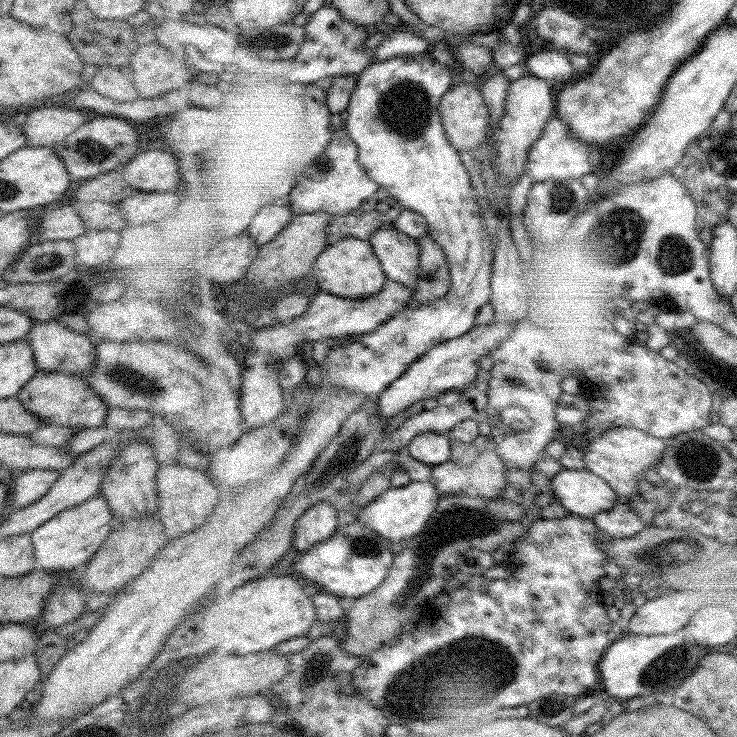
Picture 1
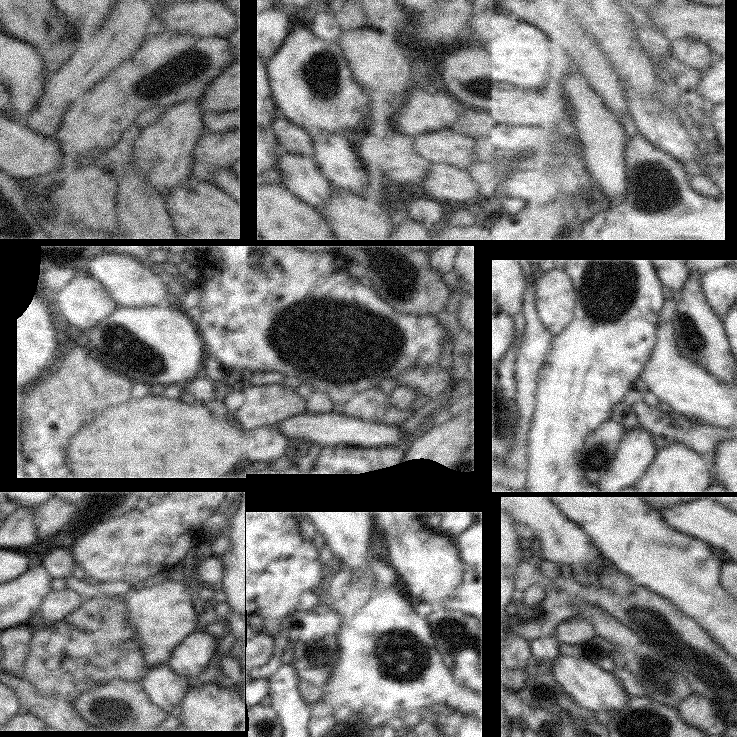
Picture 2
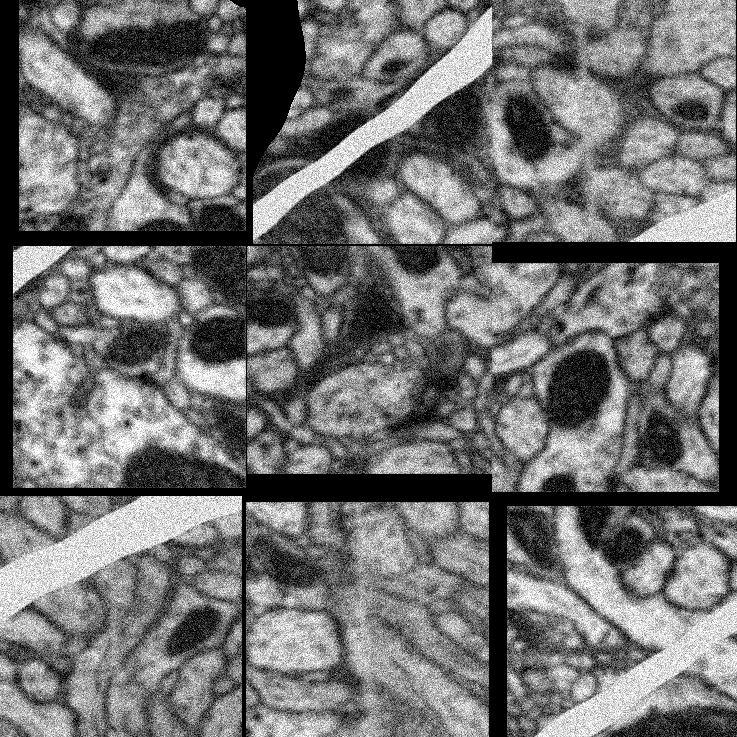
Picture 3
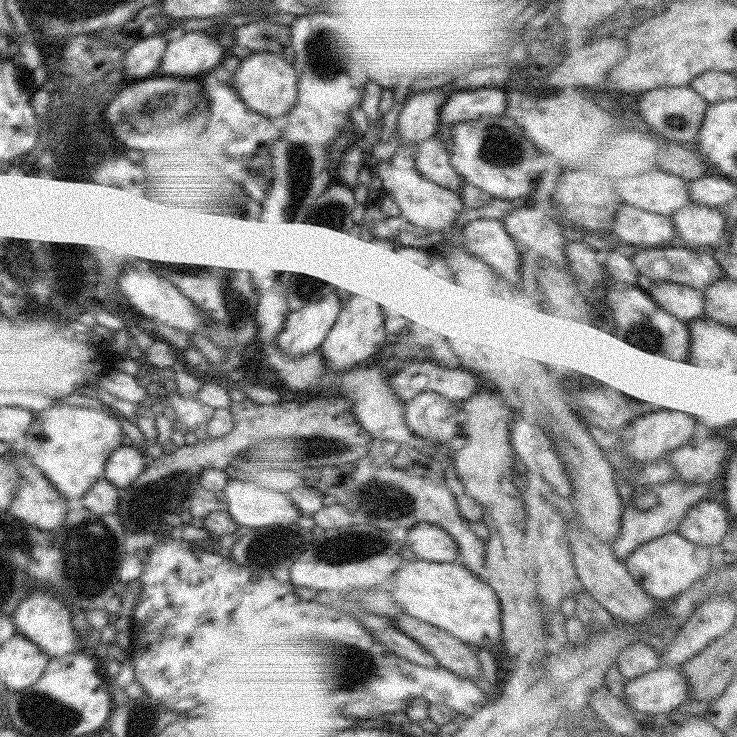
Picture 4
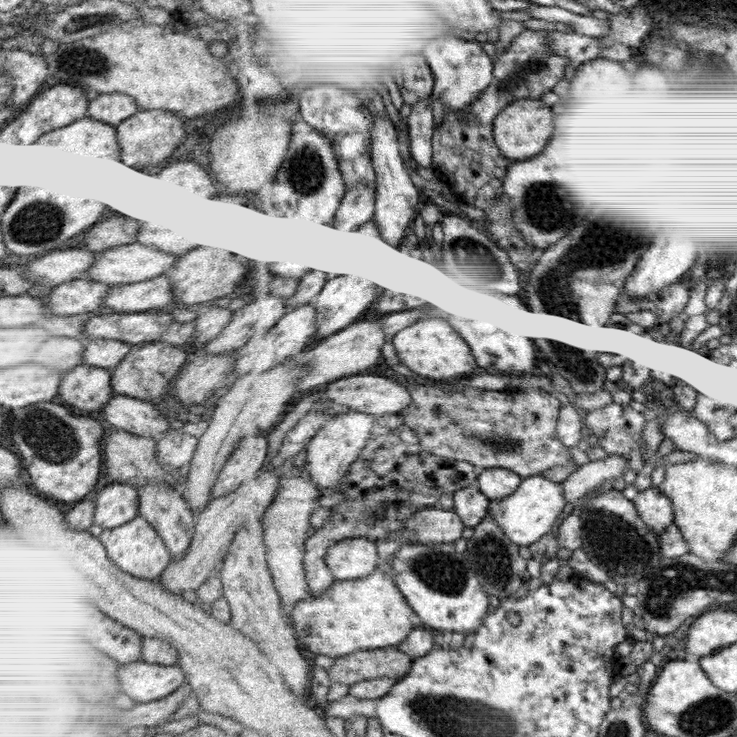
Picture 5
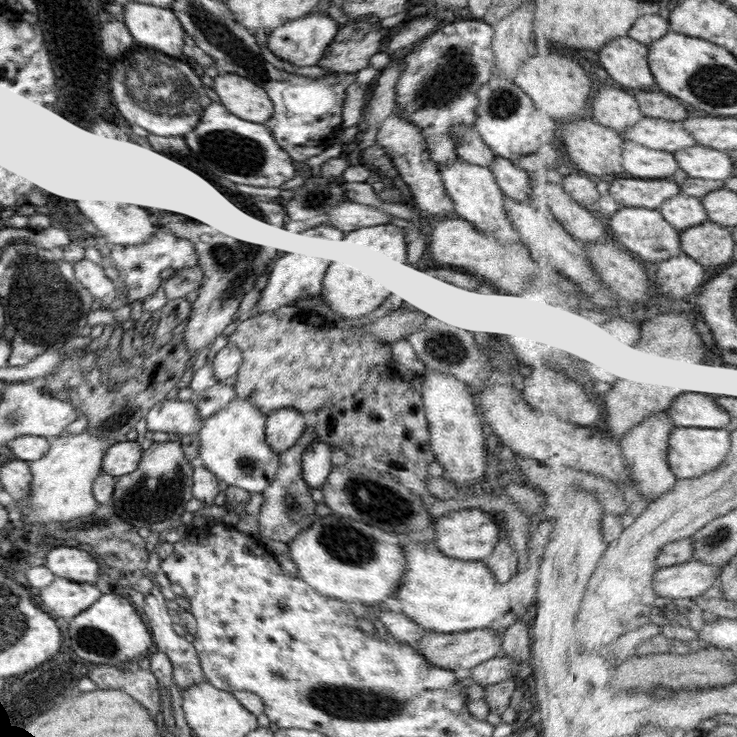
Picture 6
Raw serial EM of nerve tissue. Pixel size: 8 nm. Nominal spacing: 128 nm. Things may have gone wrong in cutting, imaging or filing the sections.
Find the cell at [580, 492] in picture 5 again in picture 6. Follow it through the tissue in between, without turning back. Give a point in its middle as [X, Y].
[162, 416]

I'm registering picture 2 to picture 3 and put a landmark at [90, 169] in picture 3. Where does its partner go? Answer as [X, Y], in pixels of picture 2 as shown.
[341, 576]

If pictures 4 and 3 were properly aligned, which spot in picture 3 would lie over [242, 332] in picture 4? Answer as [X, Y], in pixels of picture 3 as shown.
[568, 594]

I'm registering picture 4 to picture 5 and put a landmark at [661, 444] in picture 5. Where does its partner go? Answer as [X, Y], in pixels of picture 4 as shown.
[123, 405]

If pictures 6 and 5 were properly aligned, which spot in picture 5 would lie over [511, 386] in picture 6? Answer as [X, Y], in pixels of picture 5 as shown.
[276, 445]

